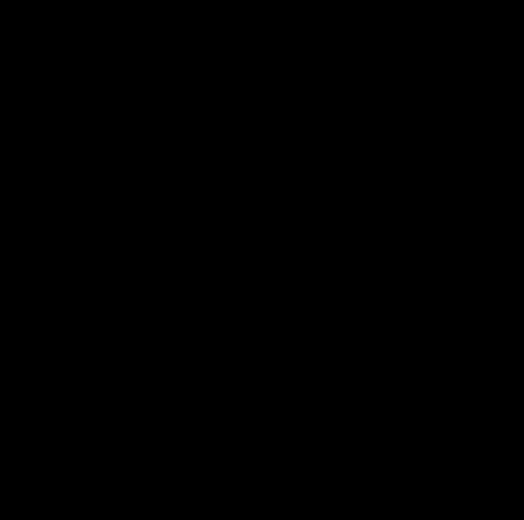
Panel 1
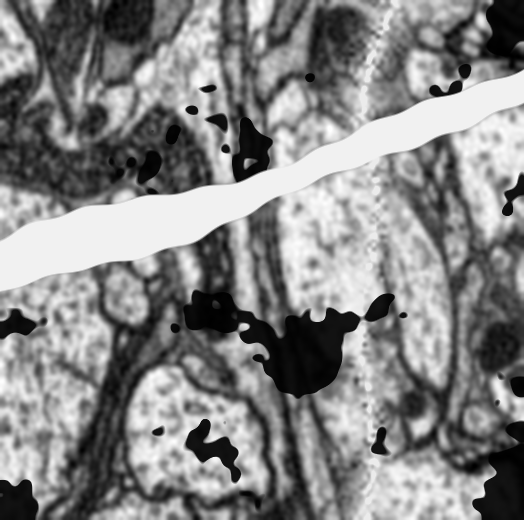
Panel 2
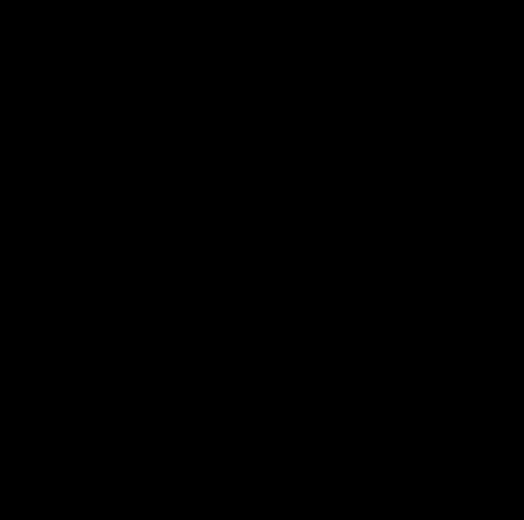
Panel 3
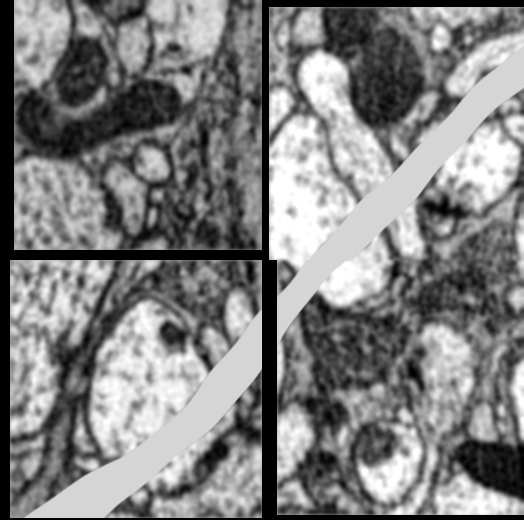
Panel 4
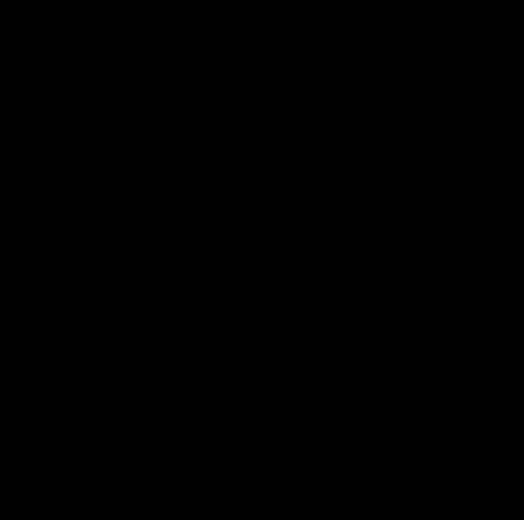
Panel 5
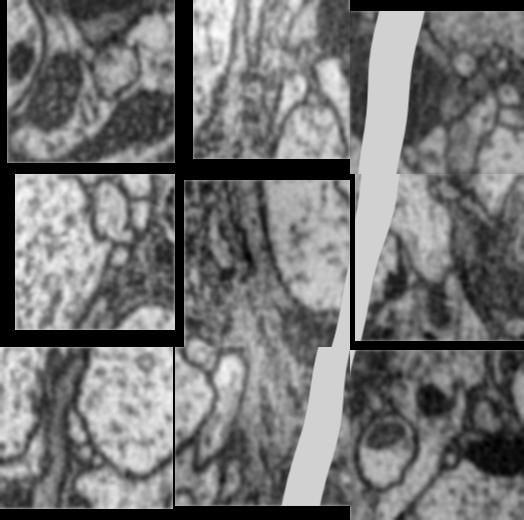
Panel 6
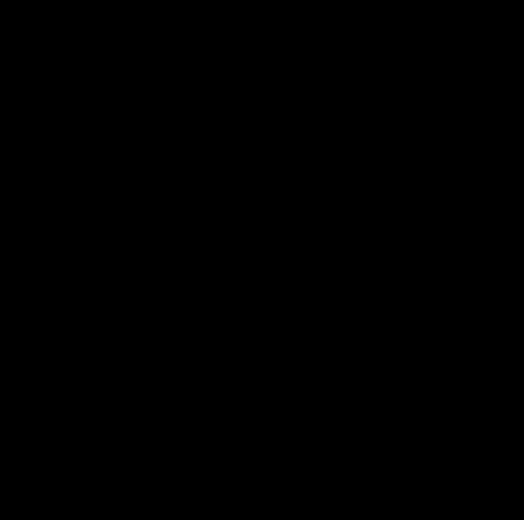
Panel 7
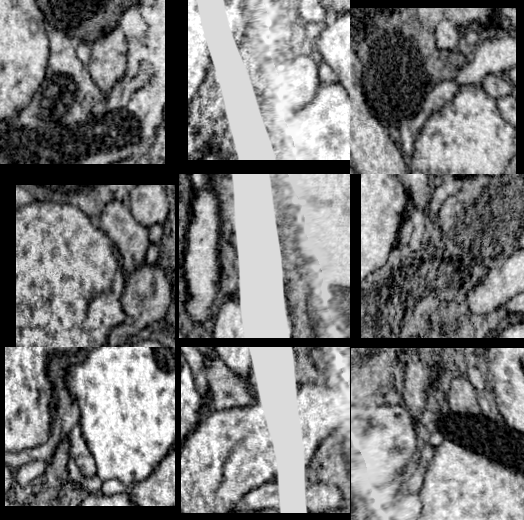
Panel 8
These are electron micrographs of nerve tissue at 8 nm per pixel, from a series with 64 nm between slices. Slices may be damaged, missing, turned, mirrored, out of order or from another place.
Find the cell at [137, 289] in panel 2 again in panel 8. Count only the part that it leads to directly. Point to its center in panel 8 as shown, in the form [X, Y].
[132, 239]

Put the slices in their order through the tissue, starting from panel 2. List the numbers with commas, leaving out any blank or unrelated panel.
2, 6, 4, 8

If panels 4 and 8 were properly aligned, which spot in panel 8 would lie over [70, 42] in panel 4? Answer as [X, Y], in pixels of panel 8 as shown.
[43, 73]

